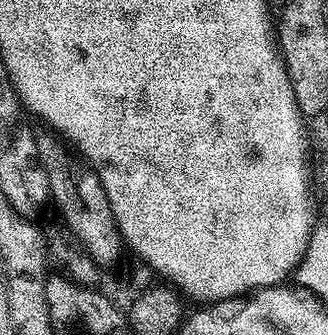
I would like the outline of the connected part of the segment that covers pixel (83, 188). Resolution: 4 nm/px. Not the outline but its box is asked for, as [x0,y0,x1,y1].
[37,137,127,269]

